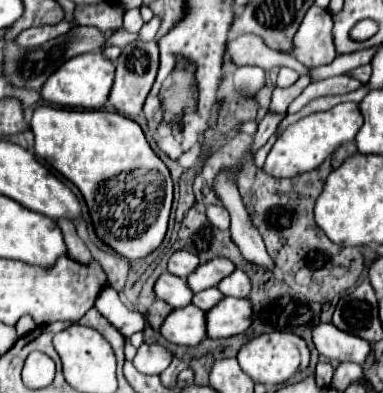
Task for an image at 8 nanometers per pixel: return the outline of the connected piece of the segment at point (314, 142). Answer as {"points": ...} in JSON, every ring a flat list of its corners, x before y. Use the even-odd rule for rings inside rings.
{"points":[[342,102,328,112,314,112,296,120,280,134,280,138,272,146,264,162,264,172,274,178,294,178,318,168,338,146,342,146,342,142,352,142,356,138,362,122,364,118,356,102]]}

